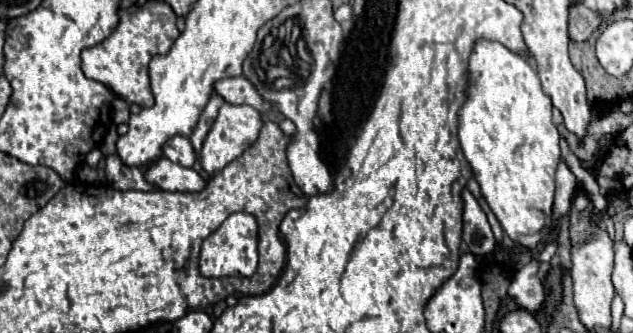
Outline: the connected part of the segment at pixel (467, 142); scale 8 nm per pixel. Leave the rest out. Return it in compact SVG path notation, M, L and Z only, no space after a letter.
M478 41L470 55L468 71L472 75L472 83L468 87L468 99L460 109L460 125L458 137L462 151L472 165L474 179L478 181L482 195L500 221L504 233L516 243L530 249L536 249L538 243L550 245L558 241L560 229L552 229L554 221L554 175L556 165L560 161L560 133L552 123L552 103L544 93L538 73L530 67L530 63L508 51L502 43L496 41Z

